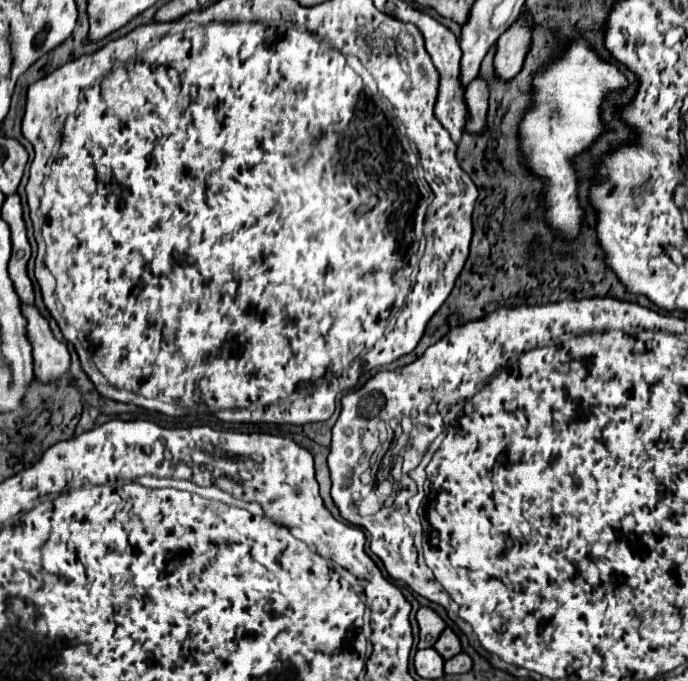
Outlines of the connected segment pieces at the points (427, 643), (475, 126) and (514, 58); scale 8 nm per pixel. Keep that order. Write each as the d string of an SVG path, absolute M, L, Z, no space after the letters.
M420 608L416 612L416 622L420 626L420 640L418 640L418 650L420 648L432 648L442 630L446 628L444 620L430 608Z
M476 76L464 90L464 100L468 108L466 132L480 134L486 126L488 112L488 82L482 76Z
M518 18L498 40L496 56L494 56L494 74L500 80L514 78L522 64L524 56L530 48L530 34L528 34L528 20Z

